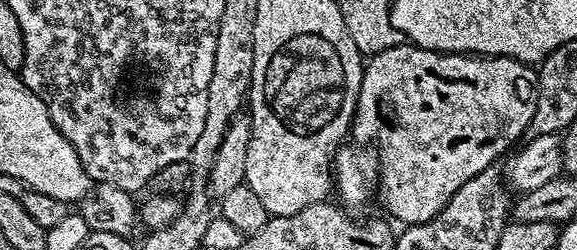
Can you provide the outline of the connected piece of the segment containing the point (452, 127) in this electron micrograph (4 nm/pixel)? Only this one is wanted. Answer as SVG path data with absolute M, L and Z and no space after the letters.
M412 43L387 47L387 51L372 54L364 62L361 70L361 86L357 96L357 110L353 113L351 137L352 140L374 141L377 144L378 162L376 161L376 164L379 166L379 180L376 182L375 189L378 194L381 192L381 205L390 213L388 216L394 222L396 222L395 220L402 221L402 226L405 227L427 223L435 215L439 215L439 211L443 211L443 207L451 199L451 195L455 195L455 191L459 191L459 187L463 187L463 183L467 183L475 175L483 172L484 169L490 168L496 162L493 161L496 157L503 156L502 158L504 158L529 133L531 115L535 115L538 84L539 73L534 66L525 65L521 61L516 61L510 57L482 57L467 53L436 53L434 49L424 49Z

